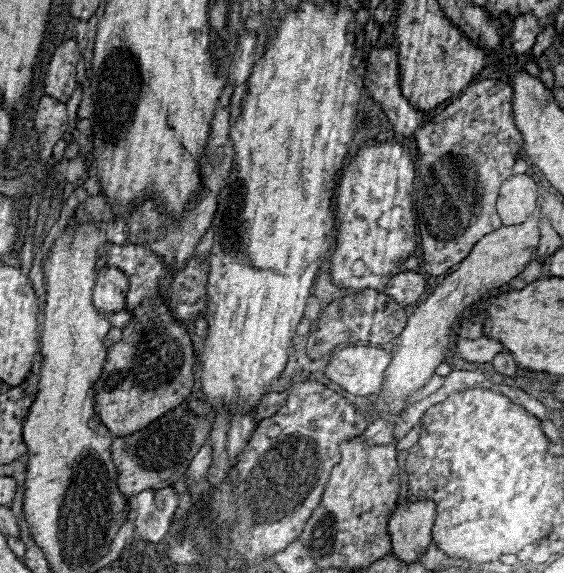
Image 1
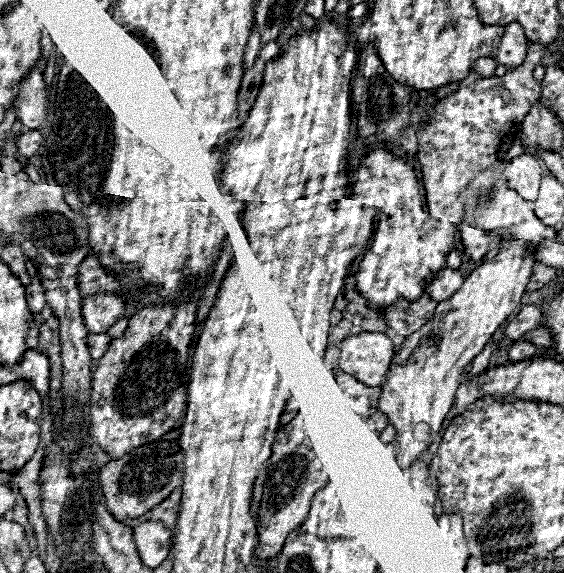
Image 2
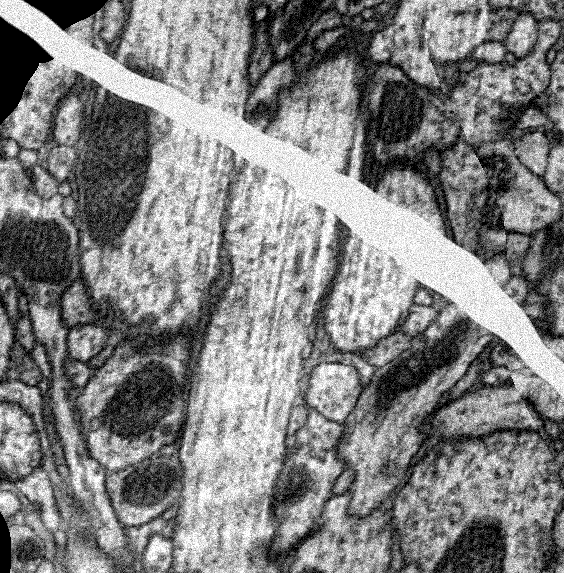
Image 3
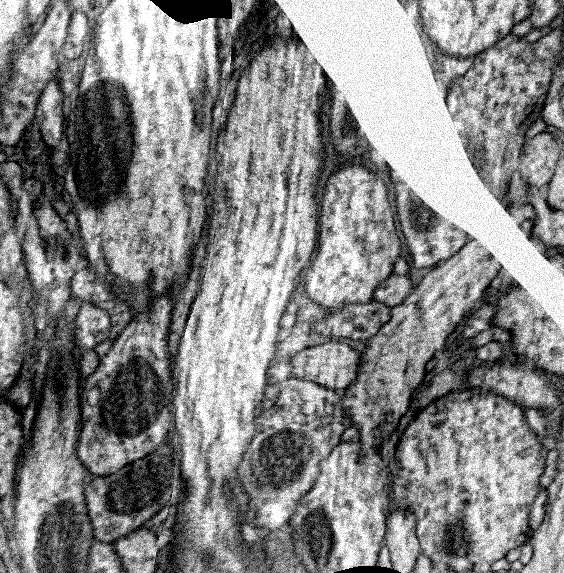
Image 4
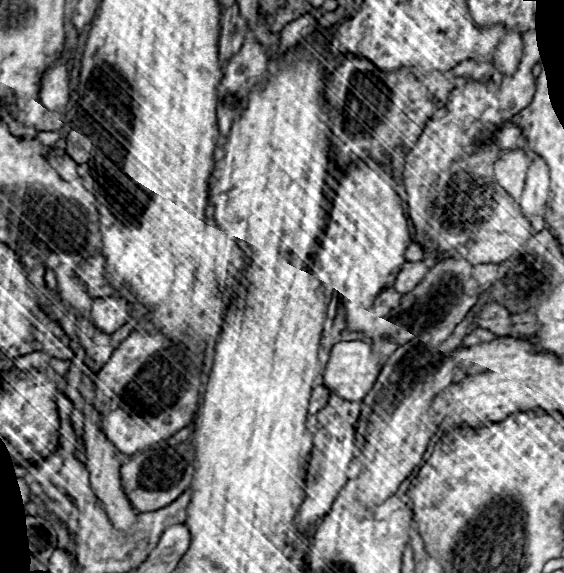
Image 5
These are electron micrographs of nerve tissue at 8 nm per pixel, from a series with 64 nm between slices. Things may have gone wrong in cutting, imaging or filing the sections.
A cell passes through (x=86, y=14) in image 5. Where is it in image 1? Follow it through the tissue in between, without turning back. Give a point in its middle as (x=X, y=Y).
(x=85, y=4)

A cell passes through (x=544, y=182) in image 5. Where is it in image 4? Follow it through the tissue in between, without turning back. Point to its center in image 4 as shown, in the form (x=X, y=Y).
(x=563, y=192)

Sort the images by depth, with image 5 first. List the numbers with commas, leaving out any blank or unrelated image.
5, 3, 2, 4, 1

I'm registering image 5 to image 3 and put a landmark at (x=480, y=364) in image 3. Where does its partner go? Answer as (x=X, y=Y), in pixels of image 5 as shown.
(x=464, y=328)

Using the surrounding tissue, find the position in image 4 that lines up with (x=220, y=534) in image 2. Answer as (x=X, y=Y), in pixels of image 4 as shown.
(x=220, y=504)

